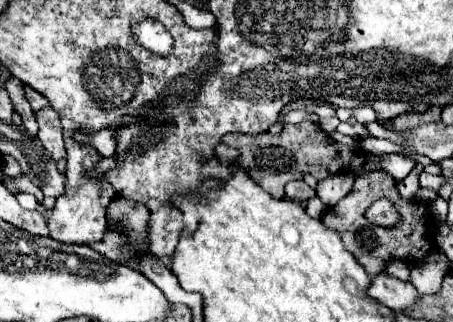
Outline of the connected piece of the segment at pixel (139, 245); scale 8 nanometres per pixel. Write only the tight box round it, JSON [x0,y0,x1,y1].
[90,197,152,269]

